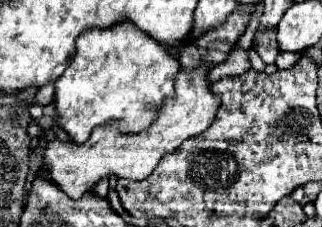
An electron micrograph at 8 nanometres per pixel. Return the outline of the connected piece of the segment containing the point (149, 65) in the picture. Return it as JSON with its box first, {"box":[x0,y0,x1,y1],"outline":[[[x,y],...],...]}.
{"box":[55,21,181,143],"outline":[[[119,21],[109,29],[87,29],[87,33],[77,37],[77,53],[71,65],[55,83],[55,105],[59,113],[59,125],[71,135],[75,143],[83,143],[89,139],[93,127],[103,125],[111,119],[121,121],[121,131],[137,133],[151,125],[155,119],[155,107],[163,103],[165,97],[175,97],[175,77],[181,71],[181,63],[177,55],[171,55],[165,45],[149,37],[145,31],[137,29],[131,21]]]}

